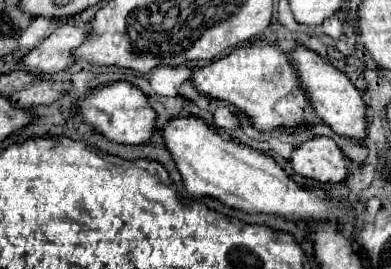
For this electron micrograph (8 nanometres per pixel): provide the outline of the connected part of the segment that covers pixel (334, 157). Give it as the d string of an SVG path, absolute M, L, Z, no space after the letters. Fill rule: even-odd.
M312 137L292 151L292 167L298 175L318 181L342 181L348 177L346 157L328 137Z

